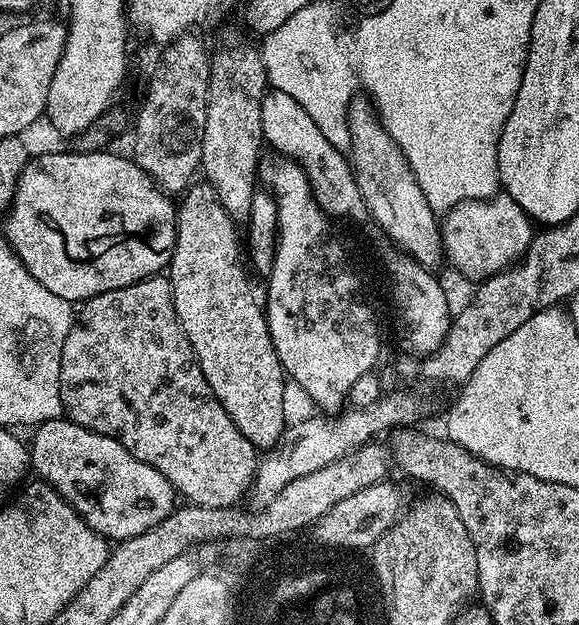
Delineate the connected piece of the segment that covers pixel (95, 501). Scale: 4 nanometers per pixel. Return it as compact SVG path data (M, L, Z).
M60 416L34 429L30 465L106 540L130 540L158 525L176 506L177 491L154 467L135 458L121 441L99 435Z

